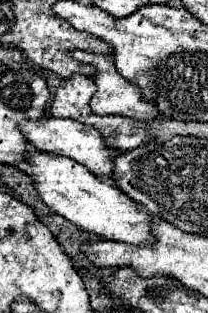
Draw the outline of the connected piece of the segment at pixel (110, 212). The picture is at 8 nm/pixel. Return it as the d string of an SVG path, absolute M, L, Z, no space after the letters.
M36 151L26 161L26 171L34 179L36 189L42 201L58 215L66 217L78 229L98 235L108 241L122 241L122 243L138 243L138 245L152 245L154 237L150 233L152 215L146 209L140 209L136 201L126 197L114 183L102 181L96 175L88 173L88 169L68 157L58 157L50 153Z

